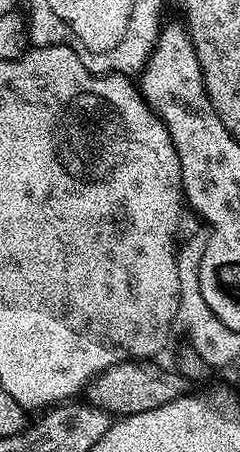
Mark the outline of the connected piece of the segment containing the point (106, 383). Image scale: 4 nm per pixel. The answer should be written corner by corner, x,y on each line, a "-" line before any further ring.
152,358
127,360
110,366
104,372
99,372
87,386
87,403
106,410
114,418
119,418
142,414
146,410
158,410
158,406
166,406
166,402
174,402
188,395
190,383
187,378
177,372
175,367
163,368
156,363
160,362

